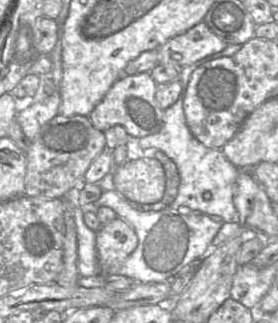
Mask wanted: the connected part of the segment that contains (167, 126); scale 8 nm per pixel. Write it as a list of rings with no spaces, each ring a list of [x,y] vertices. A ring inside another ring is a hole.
[[[212,54],[206,58],[185,66],[180,70],[181,93],[177,101],[163,111],[163,126],[159,132],[142,137],[138,144],[142,149],[156,148],[163,151],[177,166],[179,173],[178,194],[172,204],[159,211],[139,211],[123,201],[116,191],[103,190],[100,198],[94,202],[94,208],[106,206],[111,208],[119,218],[127,222],[138,236],[138,244],[132,253],[116,269],[109,274],[118,274],[130,277],[135,282],[163,282],[166,278],[176,275],[185,265],[197,258],[203,258],[212,249],[211,242],[223,224],[238,222],[238,212],[233,203],[234,183],[239,169],[233,165],[219,148],[210,148],[197,140],[190,132],[184,115],[183,102],[187,86],[193,71],[211,60],[222,58],[224,55]],[[210,192],[212,198],[205,200],[203,194]],[[185,206],[191,209],[189,214],[181,214],[179,208]]]

